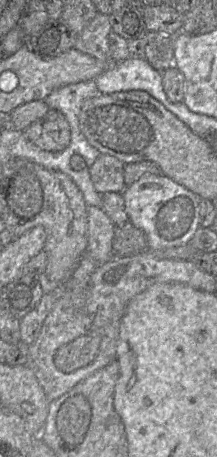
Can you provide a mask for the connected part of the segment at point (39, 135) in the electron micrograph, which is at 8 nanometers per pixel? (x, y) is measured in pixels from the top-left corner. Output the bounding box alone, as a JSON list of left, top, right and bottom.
[24,109,71,152]

